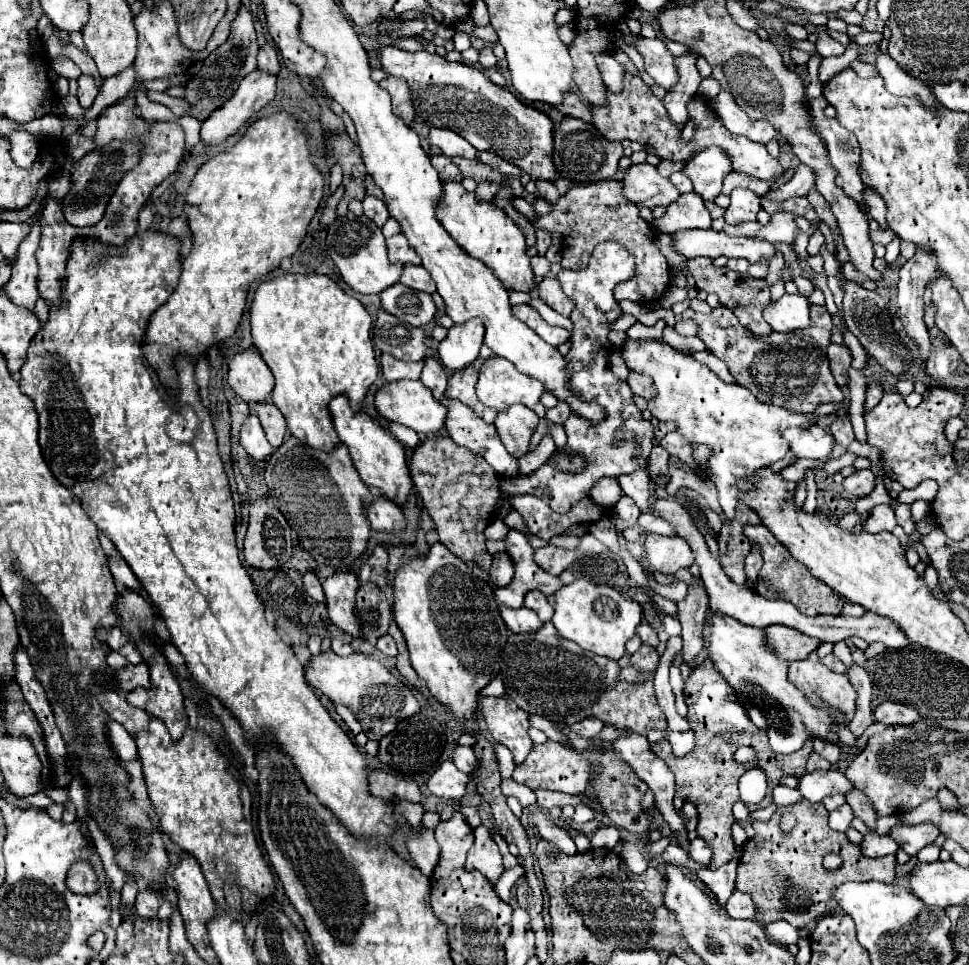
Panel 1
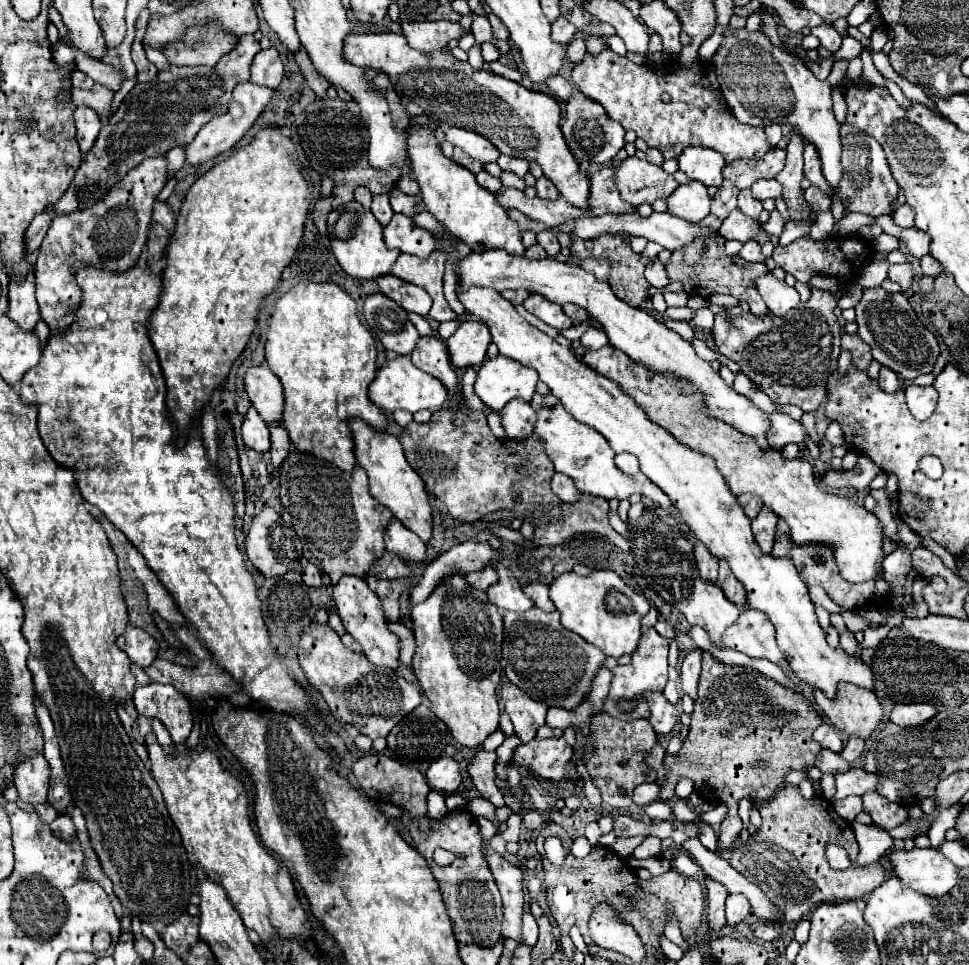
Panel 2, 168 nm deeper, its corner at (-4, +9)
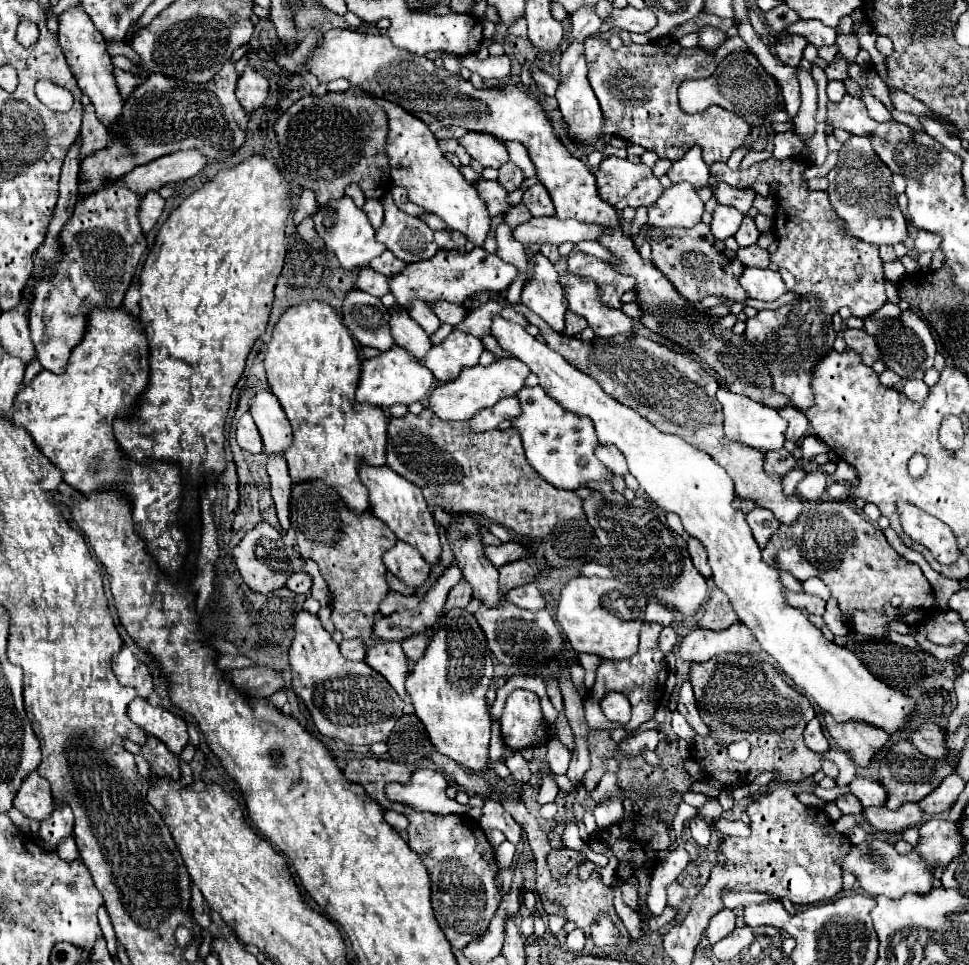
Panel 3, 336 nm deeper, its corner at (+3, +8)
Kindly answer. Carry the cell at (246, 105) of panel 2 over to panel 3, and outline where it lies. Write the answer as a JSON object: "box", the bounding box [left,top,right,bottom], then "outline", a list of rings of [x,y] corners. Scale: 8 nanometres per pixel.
{"box":[122,150,208,196],"outline":[[[198,150],[174,152],[170,156],[154,160],[154,164],[142,164],[142,168],[134,168],[134,172],[128,172],[122,182],[126,182],[130,190],[144,196],[148,190],[158,190],[168,182],[188,180],[196,176],[206,164],[208,158]]]}

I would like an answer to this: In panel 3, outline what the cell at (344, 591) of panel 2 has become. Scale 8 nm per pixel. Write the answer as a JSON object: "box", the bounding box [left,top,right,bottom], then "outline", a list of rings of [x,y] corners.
{"box":[364,636,408,696],"outline":[[[372,636],[370,644],[366,646],[366,658],[364,660],[370,668],[380,672],[398,694],[406,696],[404,680],[408,676],[408,660],[400,648],[400,642],[374,640],[374,636]]]}

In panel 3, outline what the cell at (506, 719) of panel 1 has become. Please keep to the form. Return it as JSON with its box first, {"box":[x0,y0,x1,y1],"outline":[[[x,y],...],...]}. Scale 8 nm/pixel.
{"box":[500,690,548,750],"outline":[[[514,690],[508,696],[500,718],[504,744],[522,750],[548,740],[548,724],[544,722],[538,696],[528,690]]]}

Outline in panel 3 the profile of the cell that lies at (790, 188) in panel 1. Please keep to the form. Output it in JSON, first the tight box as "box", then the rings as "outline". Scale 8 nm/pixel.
{"box":[716,182,756,214],"outline":[[[720,182],[718,190],[716,190],[716,198],[718,198],[718,204],[734,206],[742,214],[746,214],[752,208],[752,202],[756,198],[756,190],[752,190],[752,188],[732,188],[732,186]]]}

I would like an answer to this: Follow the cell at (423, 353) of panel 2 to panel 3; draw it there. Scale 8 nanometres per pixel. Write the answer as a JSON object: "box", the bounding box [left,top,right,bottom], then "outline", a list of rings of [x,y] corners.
{"box":[390,310,432,362],"outline":[[[390,310],[390,314],[392,314],[394,342],[422,362],[426,352],[432,348],[430,336],[422,332],[422,328],[414,320],[410,320],[406,310]]]}

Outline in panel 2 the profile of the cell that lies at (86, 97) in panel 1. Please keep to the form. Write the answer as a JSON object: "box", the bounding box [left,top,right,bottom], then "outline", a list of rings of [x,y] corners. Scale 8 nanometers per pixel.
{"box":[75,107,101,159],"outline":[[[77,107],[75,109],[75,123],[77,123],[77,143],[81,149],[81,159],[85,159],[85,151],[93,147],[99,129],[101,129],[101,119],[97,113],[89,107]]]}

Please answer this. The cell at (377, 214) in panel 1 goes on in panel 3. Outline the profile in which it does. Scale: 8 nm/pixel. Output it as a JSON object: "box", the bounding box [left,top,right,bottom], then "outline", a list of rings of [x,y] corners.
{"box":[362,200,384,230],"outline":[[[366,200],[366,204],[364,204],[364,208],[362,208],[364,212],[366,212],[366,216],[370,218],[370,222],[372,222],[372,226],[378,230],[380,226],[382,226],[382,220],[384,220],[384,208],[382,208],[382,202],[380,200]]]}

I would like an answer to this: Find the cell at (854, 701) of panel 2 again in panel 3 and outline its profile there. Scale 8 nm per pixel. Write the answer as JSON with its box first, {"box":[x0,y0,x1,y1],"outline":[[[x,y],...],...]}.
{"box":[824,714,888,766],"outline":[[[824,714],[824,722],[836,746],[848,752],[856,766],[868,766],[874,752],[880,750],[888,740],[888,732],[862,720],[836,722],[830,718],[830,714]]]}

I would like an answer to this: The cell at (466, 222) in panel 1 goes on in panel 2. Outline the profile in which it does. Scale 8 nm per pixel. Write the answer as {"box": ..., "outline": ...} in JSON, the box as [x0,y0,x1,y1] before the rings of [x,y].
{"box":[409,123,525,255],"outline":[[[415,123],[409,127],[409,163],[419,185],[423,179],[421,199],[425,203],[425,209],[439,223],[443,223],[451,235],[457,235],[477,253],[487,249],[503,249],[511,255],[525,253],[517,223],[507,217],[507,211],[495,201],[495,195],[491,191],[477,185],[475,175],[469,169],[461,167],[441,153],[433,131],[429,131],[425,125]]]}

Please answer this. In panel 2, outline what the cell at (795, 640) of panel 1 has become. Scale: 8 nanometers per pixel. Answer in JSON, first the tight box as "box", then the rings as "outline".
{"box":[725,609,785,663],"outline":[[[741,609],[741,615],[729,631],[725,631],[725,647],[735,649],[753,659],[769,659],[773,663],[785,661],[785,655],[775,643],[775,627],[765,613],[755,609]]]}

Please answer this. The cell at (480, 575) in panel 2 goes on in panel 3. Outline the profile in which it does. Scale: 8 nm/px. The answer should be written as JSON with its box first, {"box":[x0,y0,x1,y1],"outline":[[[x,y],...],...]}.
{"box":[444,580,472,612],"outline":[[[460,580],[448,594],[448,600],[446,600],[446,606],[444,606],[444,612],[458,606],[458,608],[466,608],[468,602],[472,600],[472,588],[470,584],[466,584],[466,580]]]}

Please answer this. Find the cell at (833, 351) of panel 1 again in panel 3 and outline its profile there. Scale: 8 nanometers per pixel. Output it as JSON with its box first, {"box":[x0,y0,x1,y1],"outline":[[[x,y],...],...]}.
{"box":[842,328,878,366],"outline":[[[846,328],[842,332],[846,344],[850,350],[854,350],[862,362],[866,366],[872,366],[876,360],[878,360],[878,348],[874,344],[874,340],[870,340],[870,336],[864,332],[864,330],[852,330],[852,328]]]}

